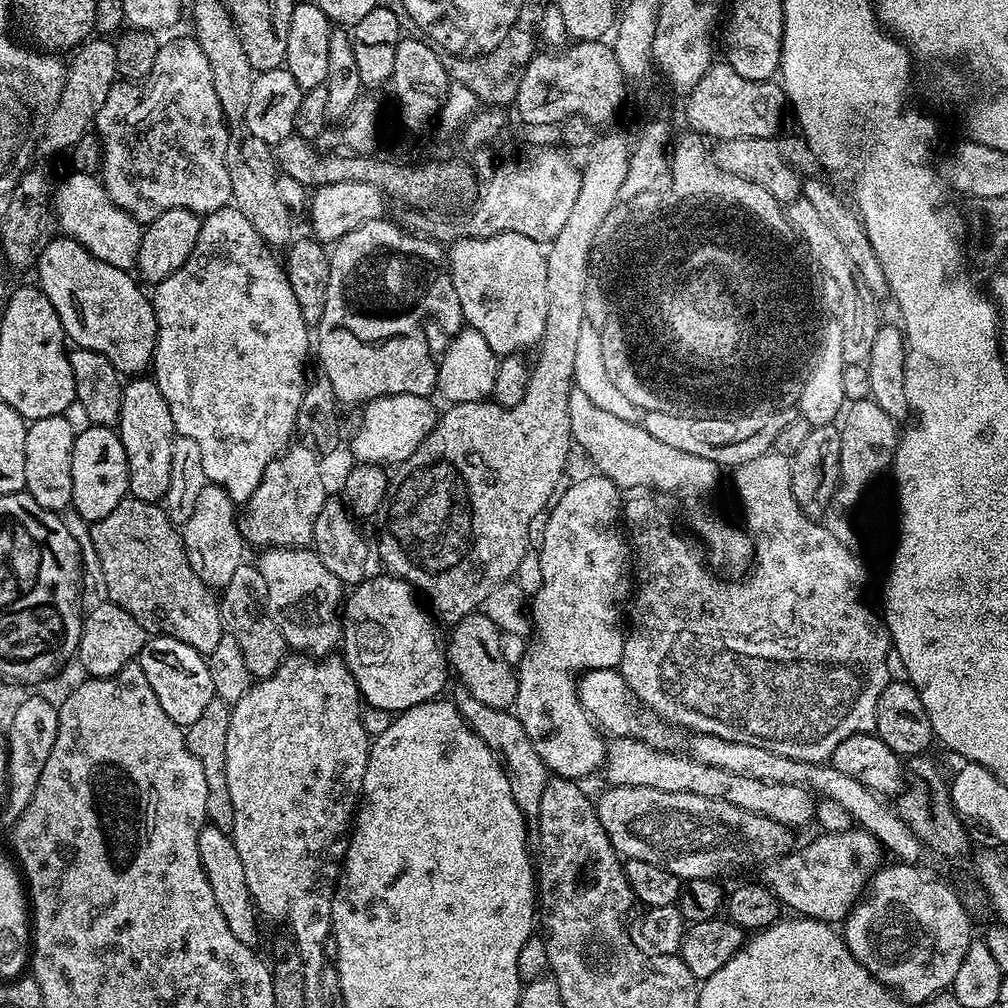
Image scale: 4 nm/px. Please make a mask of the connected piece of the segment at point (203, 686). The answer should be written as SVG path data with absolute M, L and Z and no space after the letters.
M172 636L149 638L140 651L138 663L162 710L166 710L166 715L185 730L201 716L202 710L206 710L206 705L216 695L205 653L186 646L186 642L178 642Z

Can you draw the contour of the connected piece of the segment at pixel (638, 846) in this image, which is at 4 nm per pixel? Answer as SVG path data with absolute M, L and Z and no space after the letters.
M612 786L600 797L595 797L594 803L598 822L602 822L602 830L610 838L614 850L625 861L641 860L650 862L650 866L658 866L662 870L670 870L670 874L679 876L681 881L694 878L707 880L719 877L719 872L728 872L731 868L748 868L751 864L767 866L774 860L788 855L793 851L793 829L785 824L774 822L765 816L742 810L738 804L722 802L718 798L706 798L702 794L689 792L667 792L654 790L646 786Z

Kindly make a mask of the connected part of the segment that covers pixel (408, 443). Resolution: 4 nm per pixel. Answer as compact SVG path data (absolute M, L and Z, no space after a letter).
M420 395L379 396L361 409L358 428L350 440L350 450L359 463L397 464L405 460L432 432L438 419L432 400Z

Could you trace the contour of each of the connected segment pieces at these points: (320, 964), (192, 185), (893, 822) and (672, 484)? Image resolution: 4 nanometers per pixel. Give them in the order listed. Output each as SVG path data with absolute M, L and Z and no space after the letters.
M292 654L289 655L283 662L278 666L278 670L273 676L265 676L263 678L257 679L253 683L252 687L246 694L231 705L232 713L230 714L230 730L226 730L226 786L230 786L230 802L234 802L234 822L230 829L230 835L234 846L238 846L238 854L242 858L242 867L246 870L246 886L250 890L252 895L252 903L255 904L257 913L261 917L269 916L276 924L285 924L287 931L290 933L293 940L299 942L301 945L307 946L307 944L312 944L312 948L316 953L311 956L311 952L308 950L302 951L302 962L305 964L304 973L306 978L310 983L321 983L322 976L316 972L320 972L324 968L324 956L320 951L324 948L324 943L329 943L330 933L332 931L332 899L336 893L336 882L340 878L340 870L344 863L344 857L346 855L346 837L350 832L350 825L354 820L354 813L357 811L358 805L362 799L362 793L364 791L364 775L366 774L366 766L368 765L368 750L370 747L370 735L364 729L363 718L361 716L362 711L362 697L360 694L360 688L356 685L356 680L352 677L352 672L348 668L347 664L344 663L343 659L339 655L333 654L330 656L325 656L323 658L313 658L311 656L305 656L303 654Z
M194 38L188 40L172 40L161 43L158 50L158 58L154 58L154 66L150 74L146 74L144 80L135 82L117 82L113 84L102 106L96 112L94 121L94 132L100 135L100 172L99 179L102 181L105 191L118 207L125 211L141 225L147 226L151 220L158 218L158 214L166 214L166 210L190 210L197 214L217 212L219 208L225 207L232 199L230 190L230 170L226 166L226 142L227 122L224 120L222 106L219 105L217 91L214 90L213 75L210 74L210 62L199 48Z
M704 732L701 736L692 736L688 740L687 755L692 759L702 762L706 766L718 766L718 770L730 770L742 778L758 778L762 782L782 782L790 786L802 786L816 793L825 800L838 802L852 816L853 821L864 831L875 836L881 847L888 853L893 852L897 861L915 865L916 859L922 853L920 839L902 822L902 818L891 807L888 808L883 799L877 796L872 789L862 786L848 774L834 770L831 763L811 764L794 758L786 758L781 752L776 752L769 746L757 742L749 742L744 738L727 740L724 736L711 736Z
M573 387L570 394L570 430L573 441L584 447L584 452L596 463L595 471L610 478L621 490L655 490L660 494L676 492L678 499L688 511L688 520L696 527L696 532L708 543L712 556L725 568L725 573L743 573L754 560L754 541L743 527L735 528L727 524L712 509L712 499L716 496L716 487L720 484L721 465L694 454L682 454L682 450L673 450L658 442L658 438L646 434L646 430L636 422L618 418L602 410L602 406L590 402L582 390Z

